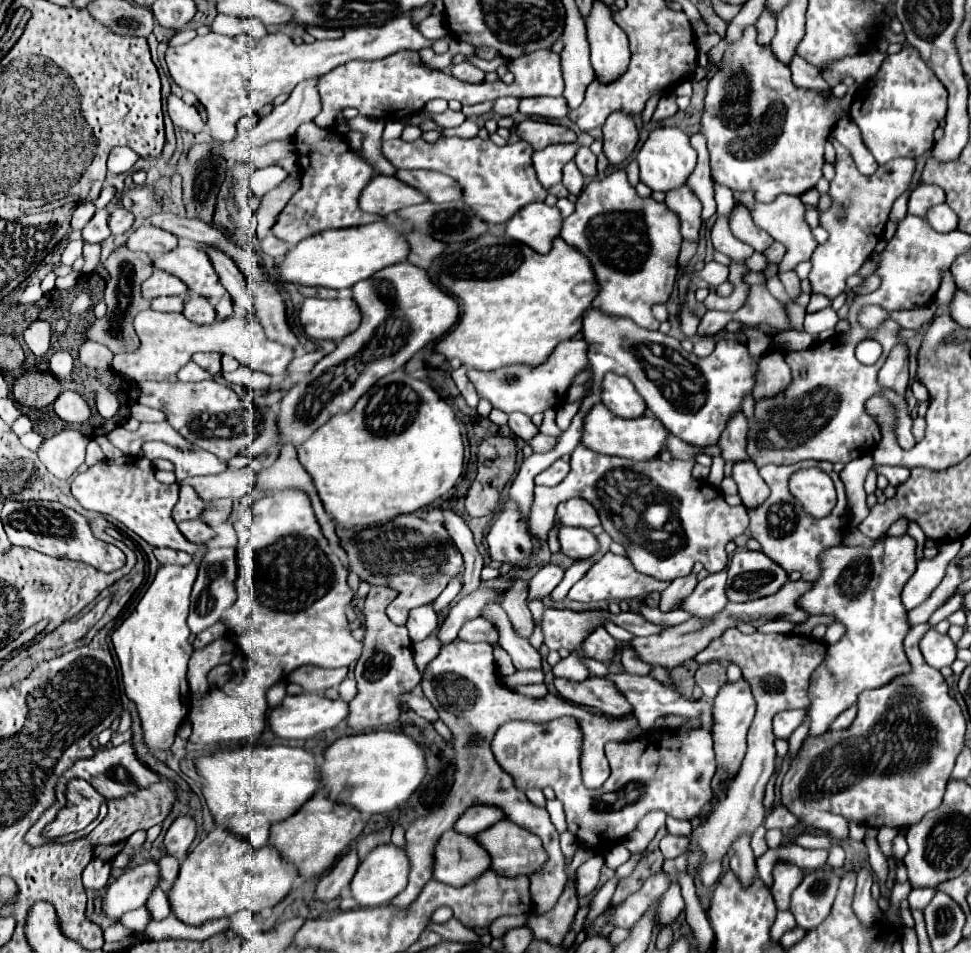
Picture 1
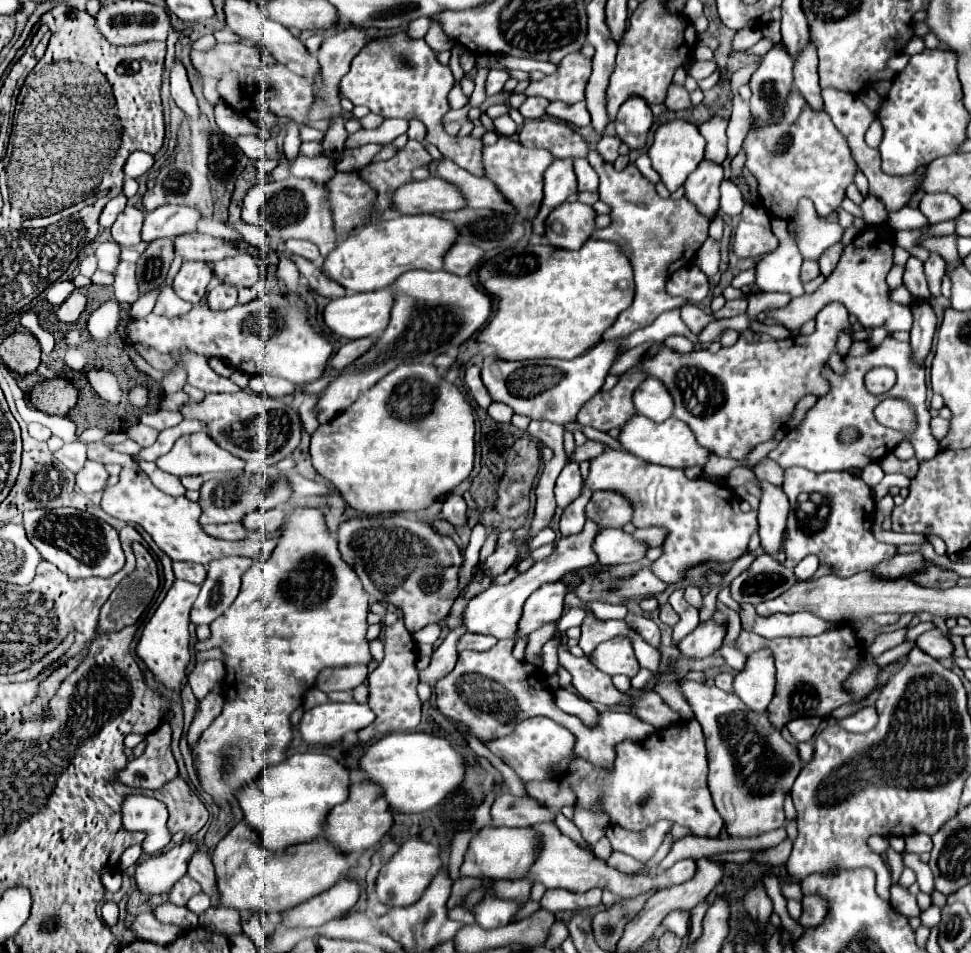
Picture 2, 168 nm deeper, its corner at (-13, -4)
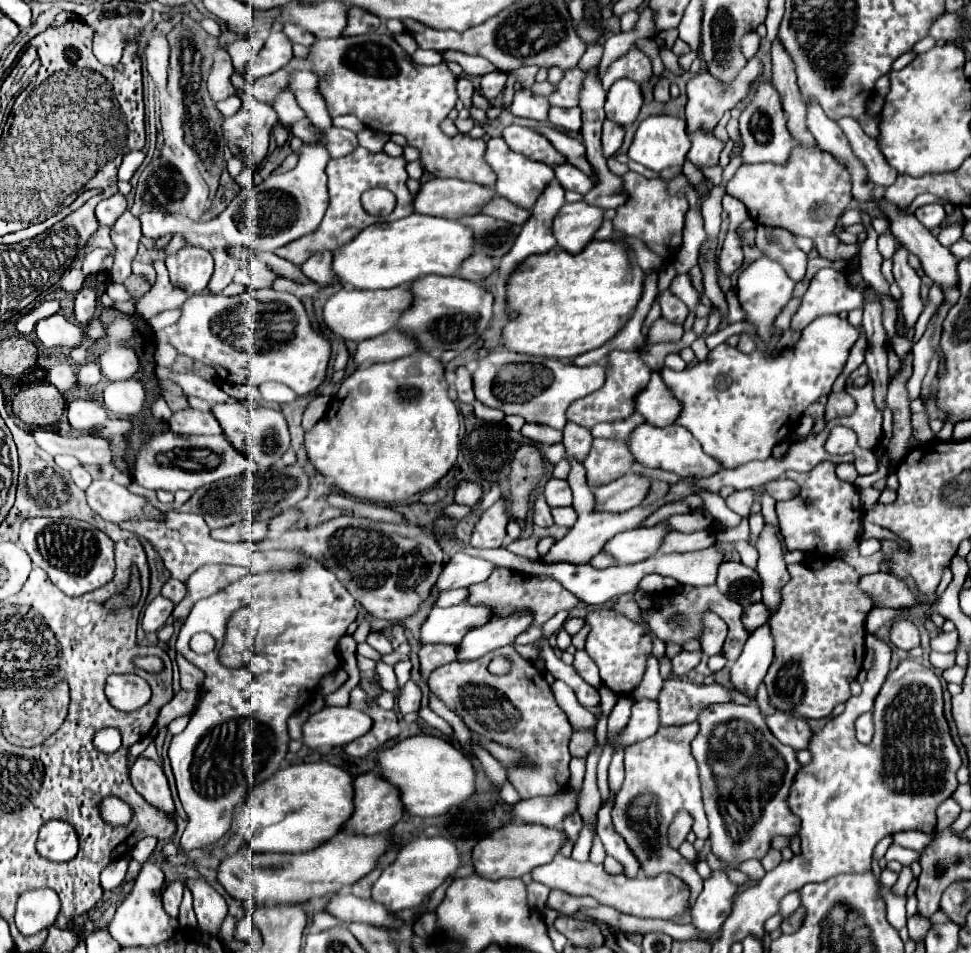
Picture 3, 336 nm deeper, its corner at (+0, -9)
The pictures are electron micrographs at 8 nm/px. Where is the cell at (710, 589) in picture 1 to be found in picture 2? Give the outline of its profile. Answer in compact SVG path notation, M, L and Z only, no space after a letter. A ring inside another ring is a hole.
M716 609L706 623L700 623L700 627L696 627L678 643L678 649L694 659L708 657L716 647L722 645L726 635L726 623L728 623L726 613Z

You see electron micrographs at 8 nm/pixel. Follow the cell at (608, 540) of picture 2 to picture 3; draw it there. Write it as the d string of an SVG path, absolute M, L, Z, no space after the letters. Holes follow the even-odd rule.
M661 520L655 526L643 526L637 530L617 534L605 544L603 550L609 552L619 564L635 564L653 556L661 548L669 532L671 528L667 526L665 520Z

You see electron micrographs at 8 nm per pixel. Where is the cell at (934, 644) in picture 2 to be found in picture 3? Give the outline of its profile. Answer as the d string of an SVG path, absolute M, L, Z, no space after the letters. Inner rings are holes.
M901 618L901 620L893 622L889 640L891 640L891 644L895 644L901 650L911 650L911 648L919 646L919 630L909 618Z

